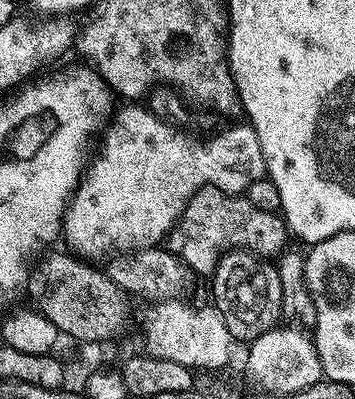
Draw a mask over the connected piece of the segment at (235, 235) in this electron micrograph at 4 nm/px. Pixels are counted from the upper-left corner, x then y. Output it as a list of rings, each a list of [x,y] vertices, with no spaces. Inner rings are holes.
[[[205,186],[189,199],[175,227],[176,234],[176,249],[182,263],[192,273],[194,270],[205,276],[212,275],[218,259],[226,250],[236,248],[248,250],[258,256],[273,256],[284,251],[287,246],[287,227],[280,213],[263,212],[263,208],[255,208],[248,197],[225,194],[218,186]]]

